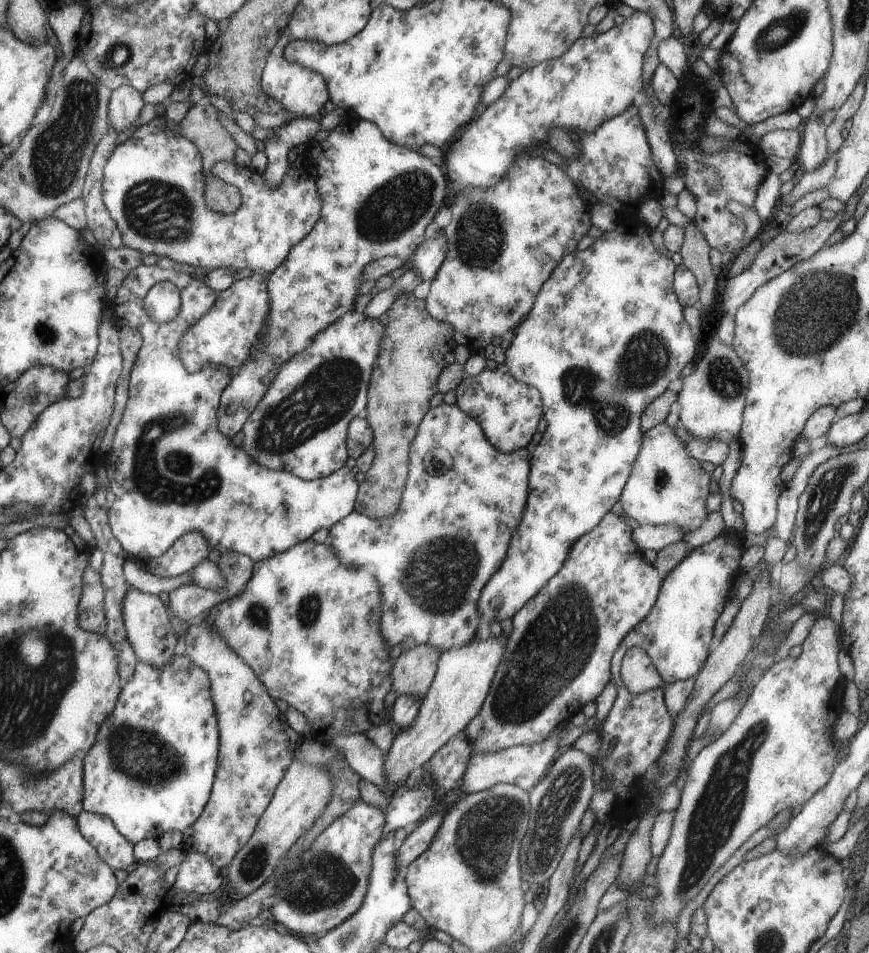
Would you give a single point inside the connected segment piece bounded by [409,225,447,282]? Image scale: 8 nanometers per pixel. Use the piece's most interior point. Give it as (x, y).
(427, 260)

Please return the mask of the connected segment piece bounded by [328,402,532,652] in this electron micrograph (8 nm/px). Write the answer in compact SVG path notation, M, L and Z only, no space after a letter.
M444 402L436 408L431 408L430 416L426 416L426 424L422 424L422 432L418 433L418 440L414 440L414 452L409 452L410 484L405 484L406 500L401 500L399 511L392 518L374 519L362 513L351 512L340 523L329 528L328 544L332 545L338 552L338 558L347 567L354 565L366 567L374 573L381 584L382 596L382 634L387 643L398 646L402 644L403 651L416 646L427 644L431 647L445 652L448 649L463 647L466 643L472 642L478 625L481 622L481 614L477 611L477 600L481 596L486 583L493 578L494 573L501 567L506 558L509 542L512 535L517 532L521 524L529 496L529 475L532 471L532 454L528 449L523 448L511 453L503 453L486 436L481 426L460 408L454 405L447 405Z

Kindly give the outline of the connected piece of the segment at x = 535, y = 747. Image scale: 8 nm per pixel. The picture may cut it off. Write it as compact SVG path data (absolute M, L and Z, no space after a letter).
M567 730L554 737L548 736L541 743L514 745L496 752L473 751L465 775L458 787L467 795L490 788L498 783L515 784L527 791L531 790L540 779L544 778L550 764L554 762L558 742Z

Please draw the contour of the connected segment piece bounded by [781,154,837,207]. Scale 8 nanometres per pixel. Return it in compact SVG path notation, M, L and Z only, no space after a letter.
M837 154L826 160L816 171L804 173L801 181L796 182L791 192L782 197L781 203L787 207L792 207L797 200L800 200L802 196L806 196L808 192L826 188L831 178L834 176L836 163Z

